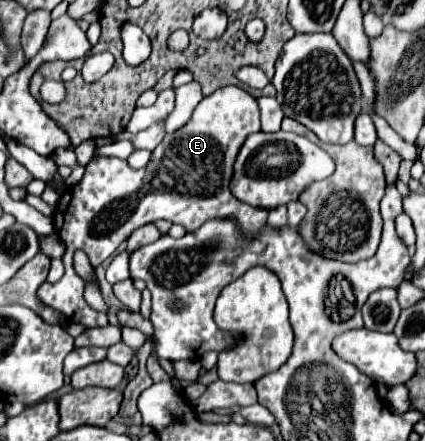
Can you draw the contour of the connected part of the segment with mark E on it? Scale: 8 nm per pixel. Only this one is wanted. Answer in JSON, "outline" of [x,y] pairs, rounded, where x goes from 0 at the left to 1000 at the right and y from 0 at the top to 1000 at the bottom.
{"outline":[[[527,195],[461,240],[438,286],[395,304],[367,331],[339,385],[311,385],[301,367],[282,358],[226,358],[202,372],[198,404],[146,440],[136,472],[127,476],[127,517],[155,553],[146,585],[153,619],[132,644],[106,637],[89,655],[87,669],[99,689],[136,703],[160,730],[193,735],[202,744],[249,739],[249,712],[216,703],[198,680],[200,639],[172,608],[179,562],[207,576],[216,603],[231,603],[268,576],[311,522],[362,499],[428,508],[442,526],[461,526],[480,503],[504,494],[551,499],[565,535],[602,540],[626,512],[626,476],[560,458],[536,417],[560,340],[574,317],[607,295],[612,259],[602,222],[593,222],[574,200]]]}

